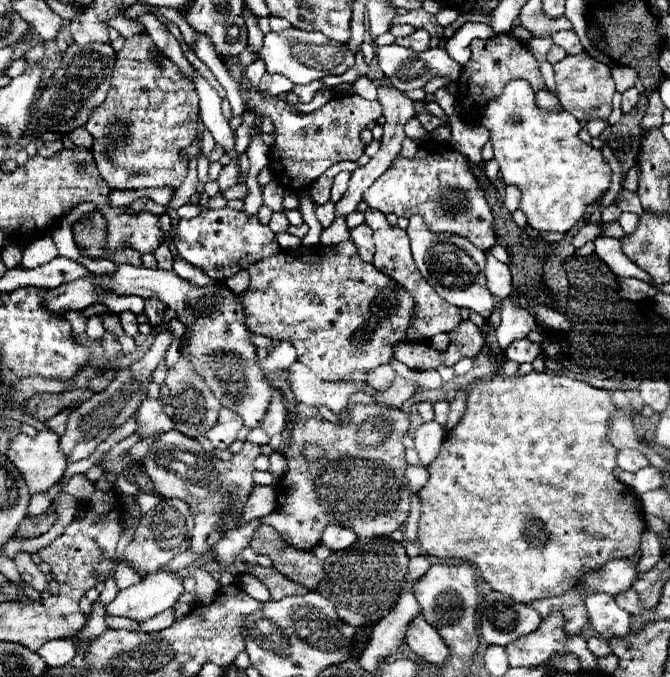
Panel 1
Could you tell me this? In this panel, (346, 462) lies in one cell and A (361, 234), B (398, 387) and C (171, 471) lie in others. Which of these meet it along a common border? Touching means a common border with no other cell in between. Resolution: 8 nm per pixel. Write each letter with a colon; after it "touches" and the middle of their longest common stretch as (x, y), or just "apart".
A: apart
B: touches (389, 406)
C: touches (230, 529)

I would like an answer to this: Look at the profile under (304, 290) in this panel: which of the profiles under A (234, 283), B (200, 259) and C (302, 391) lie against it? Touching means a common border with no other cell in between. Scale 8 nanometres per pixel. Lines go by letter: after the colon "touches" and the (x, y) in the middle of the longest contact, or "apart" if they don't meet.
A: touches (248, 281)
B: touches (264, 258)
C: touches (315, 374)

